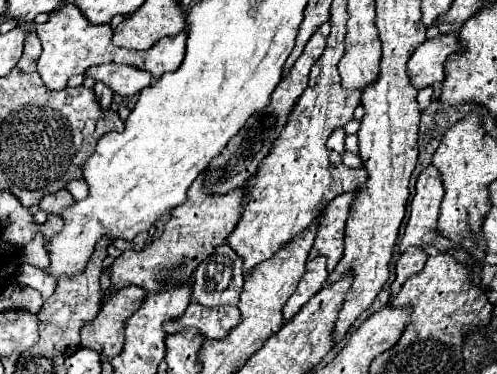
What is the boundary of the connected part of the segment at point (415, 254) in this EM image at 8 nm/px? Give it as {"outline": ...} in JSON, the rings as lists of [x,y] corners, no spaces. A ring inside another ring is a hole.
{"outline":[[[409,247],[409,249],[401,255],[401,259],[397,261],[397,277],[395,277],[393,285],[391,285],[391,297],[395,297],[395,295],[399,293],[403,281],[405,281],[409,275],[421,271],[421,267],[425,265],[425,261],[427,261],[427,255],[425,255],[423,249],[419,249],[419,247]]]}

